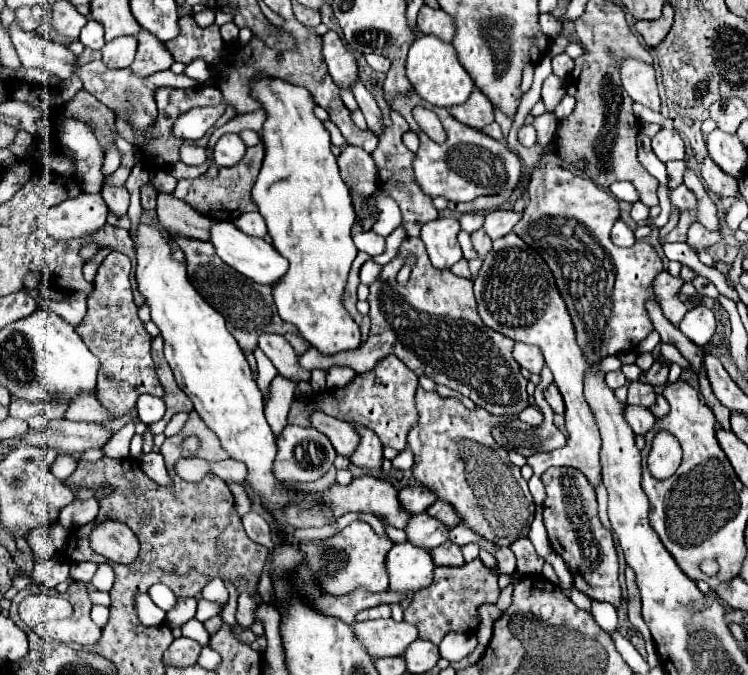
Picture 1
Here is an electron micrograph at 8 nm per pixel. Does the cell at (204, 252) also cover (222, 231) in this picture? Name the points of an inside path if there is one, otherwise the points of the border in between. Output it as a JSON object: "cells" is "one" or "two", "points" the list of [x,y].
{"cells":"two","points":[[210,242],[214,245],[218,257],[224,263],[227,263],[227,266],[230,266],[240,275],[256,283],[272,286]]}

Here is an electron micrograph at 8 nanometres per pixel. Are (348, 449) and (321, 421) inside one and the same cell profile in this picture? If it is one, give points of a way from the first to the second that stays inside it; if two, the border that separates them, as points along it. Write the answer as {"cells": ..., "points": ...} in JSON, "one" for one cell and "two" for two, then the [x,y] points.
{"cells":"one","points":[[335,435]]}

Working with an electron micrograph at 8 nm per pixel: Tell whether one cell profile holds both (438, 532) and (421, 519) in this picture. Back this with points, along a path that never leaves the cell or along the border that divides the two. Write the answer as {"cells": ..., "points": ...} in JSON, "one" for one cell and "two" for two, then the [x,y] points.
{"cells":"one","points":[[429,541]]}

